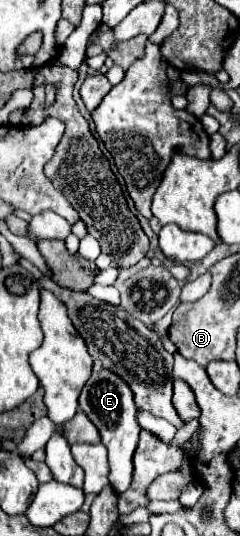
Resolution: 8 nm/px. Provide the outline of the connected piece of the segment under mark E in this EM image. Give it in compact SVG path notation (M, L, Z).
M100 370L90 376L78 402L80 402L82 412L98 428L102 444L108 448L108 468L110 468L108 480L110 480L112 490L116 494L126 492L132 482L132 454L136 450L138 434L140 434L140 426L136 422L136 406L134 406L132 390L128 388L128 384L122 378L118 378L110 370Z

